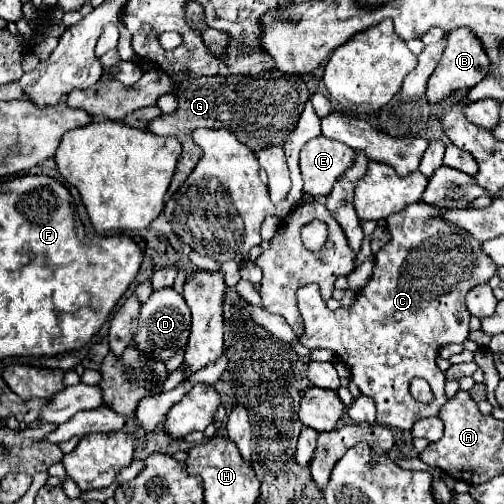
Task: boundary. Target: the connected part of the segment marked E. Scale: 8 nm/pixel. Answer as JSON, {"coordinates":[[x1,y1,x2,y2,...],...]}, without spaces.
{"coordinates":[[318,135,310,139,300,151,300,171,304,179,304,191,312,197,328,195,334,183,344,175,356,159,356,151,348,145]]}

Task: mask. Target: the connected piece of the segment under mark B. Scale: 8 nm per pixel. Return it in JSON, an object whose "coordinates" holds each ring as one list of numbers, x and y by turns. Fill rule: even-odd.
{"coordinates":[[468,29,450,31,444,55,442,55,436,71,428,79,428,89,426,89,428,101,438,103,458,89,474,87,476,83,480,83,480,79,484,79,484,75,488,73,488,67,490,67,488,53,484,51,484,47,480,47,480,39,476,39,476,35,472,35,472,31,468,31]]}

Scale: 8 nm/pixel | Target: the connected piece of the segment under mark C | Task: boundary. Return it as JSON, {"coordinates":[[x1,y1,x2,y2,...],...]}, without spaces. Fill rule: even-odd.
{"coordinates":[[418,201,386,219,390,241,376,253,374,273,370,281,358,291,352,307,330,311,314,283,296,291,298,309,304,319,304,335,300,337,300,343,308,349,330,349,340,361,344,361,350,367,352,381,358,385,358,389,374,399,378,407,378,423,396,427,400,431,412,431,412,425,418,419,438,415,440,407,448,401,444,391,446,375,436,365,438,351,444,345,464,343,468,339,470,313,464,303,466,293,476,285,488,283,488,279,496,273,496,263,484,255,482,243,476,243,472,235,464,235,460,227,444,223,444,213,446,211,440,207],[414,377,422,377,432,383,432,403,424,405,410,395,408,385]]}

